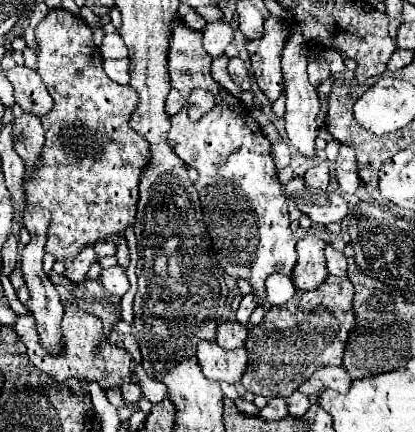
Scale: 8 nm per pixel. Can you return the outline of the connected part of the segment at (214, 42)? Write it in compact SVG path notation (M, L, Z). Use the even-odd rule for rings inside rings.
M207 23L203 29L203 49L211 57L223 55L223 49L233 41L233 27L229 23Z

